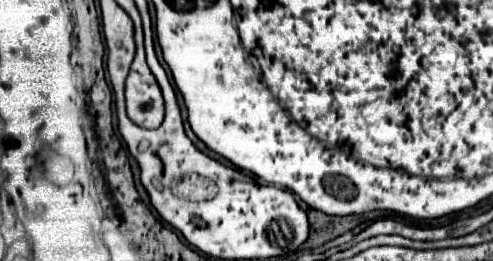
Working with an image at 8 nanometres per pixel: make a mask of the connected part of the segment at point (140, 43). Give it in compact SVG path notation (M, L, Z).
M136 21L136 57L126 79L126 107L128 117L144 127L158 129L164 123L164 97L160 85L156 83L144 55L144 37L142 27Z

